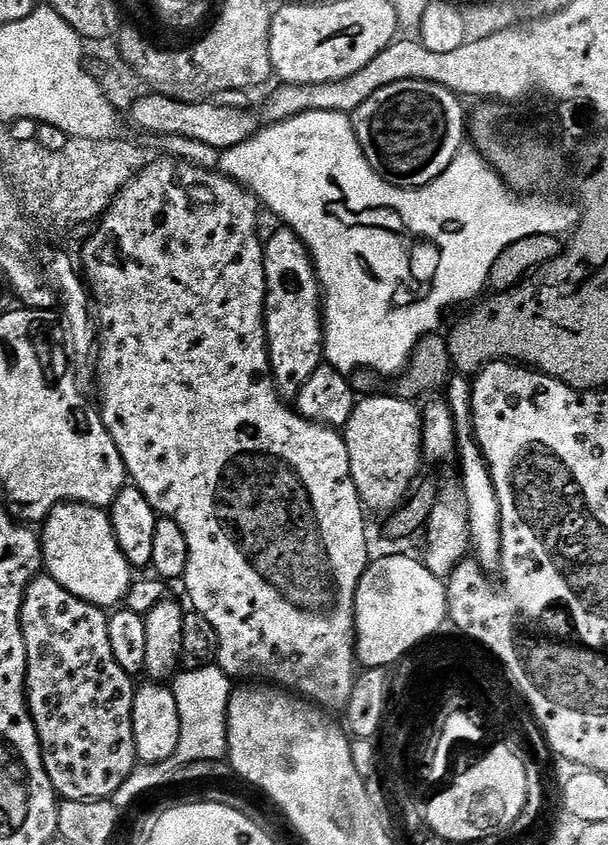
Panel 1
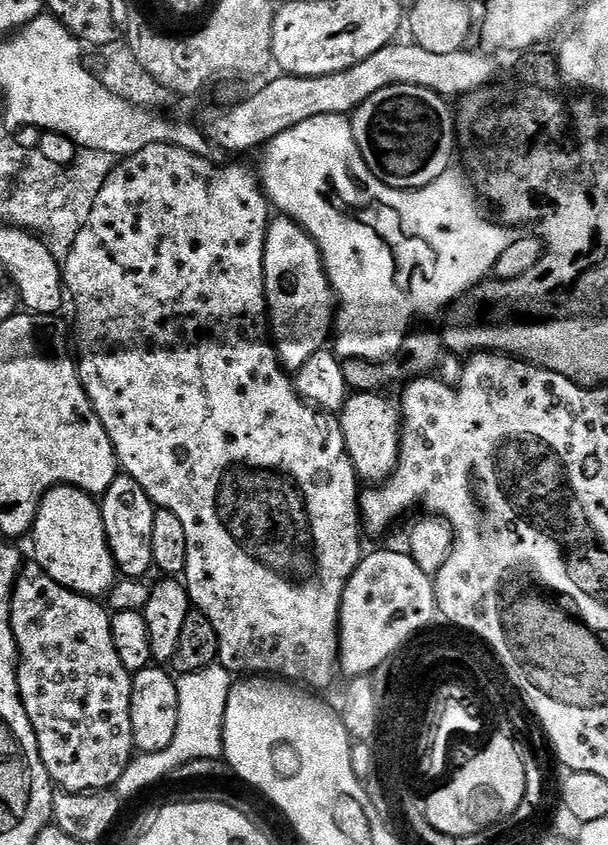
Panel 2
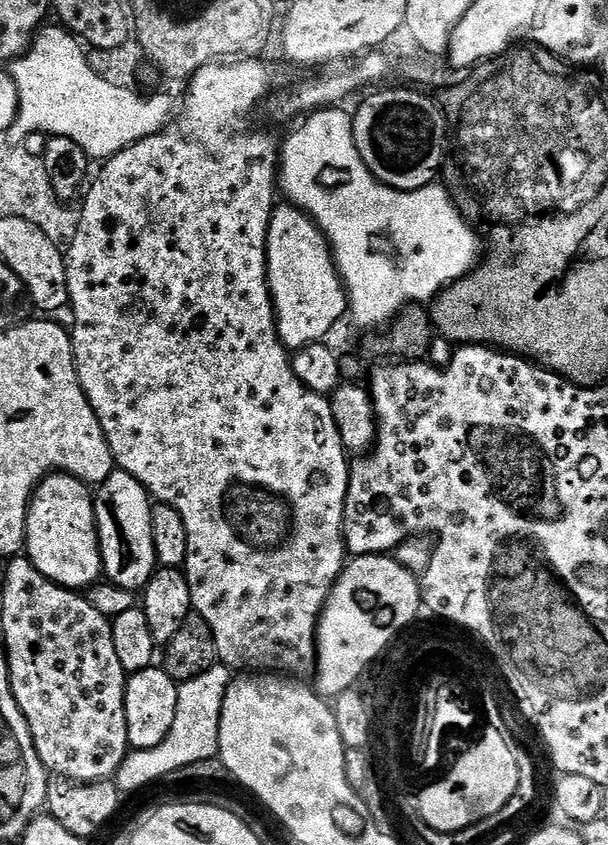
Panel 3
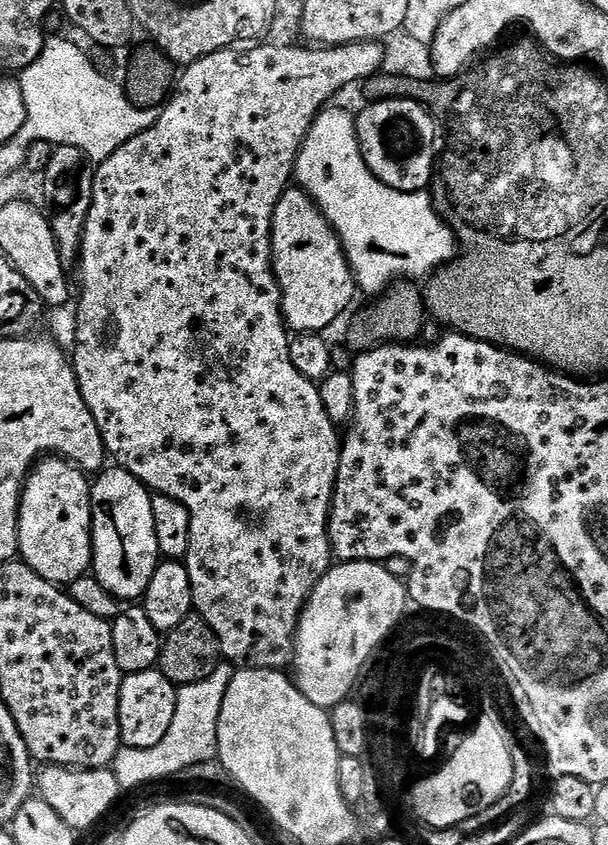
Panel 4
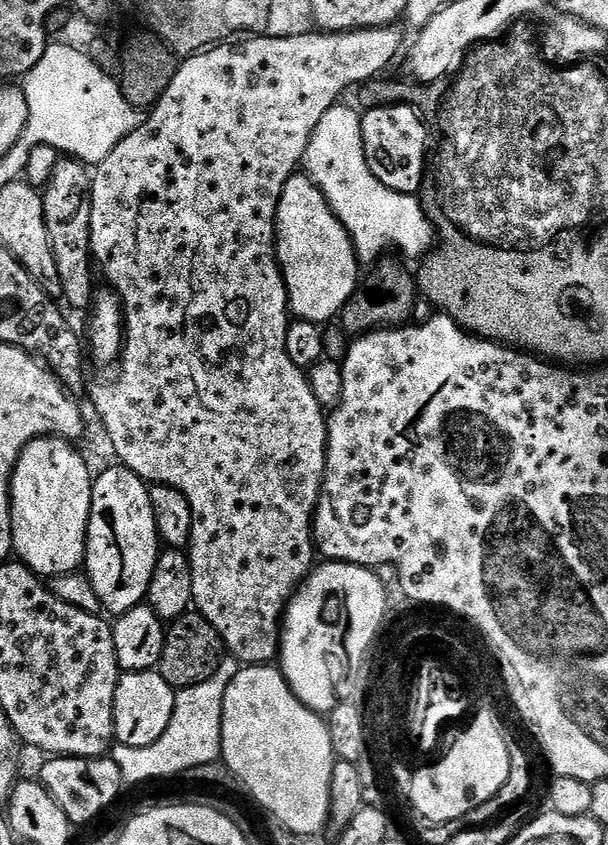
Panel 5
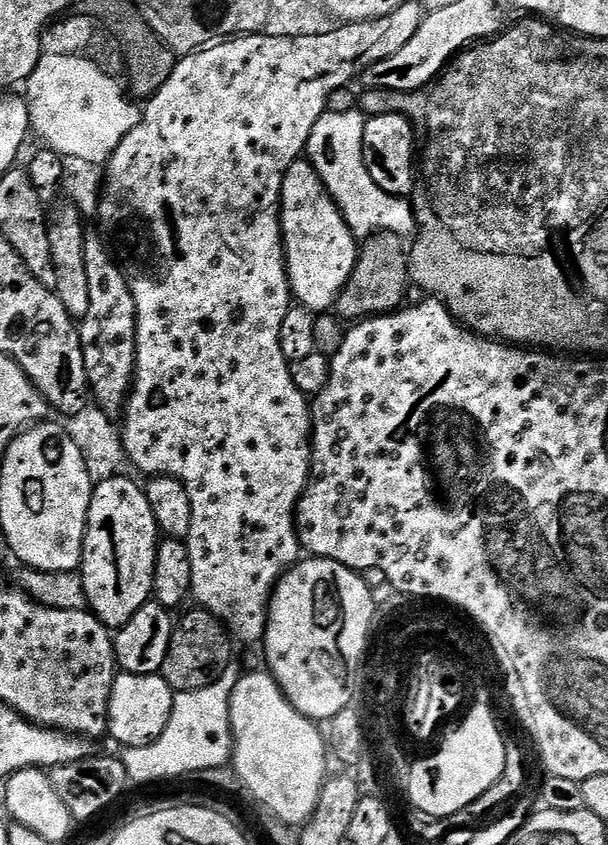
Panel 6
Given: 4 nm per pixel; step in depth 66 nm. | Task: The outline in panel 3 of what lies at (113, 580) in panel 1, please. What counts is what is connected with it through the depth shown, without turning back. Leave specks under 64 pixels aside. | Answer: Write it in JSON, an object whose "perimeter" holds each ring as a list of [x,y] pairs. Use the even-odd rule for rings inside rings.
{"perimeter":[[[53,472],[40,481],[28,508],[26,555],[43,576],[63,588],[87,590],[101,579],[104,563],[96,533],[96,505],[83,480],[66,472]]]}

